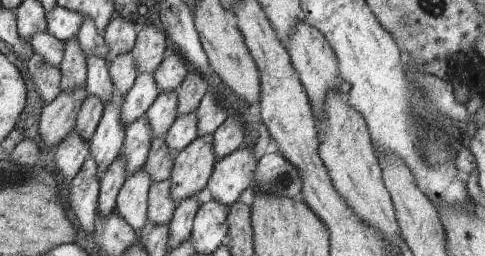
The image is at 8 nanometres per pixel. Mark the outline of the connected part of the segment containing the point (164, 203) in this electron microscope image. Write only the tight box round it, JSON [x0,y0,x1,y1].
[147,180,175,225]

